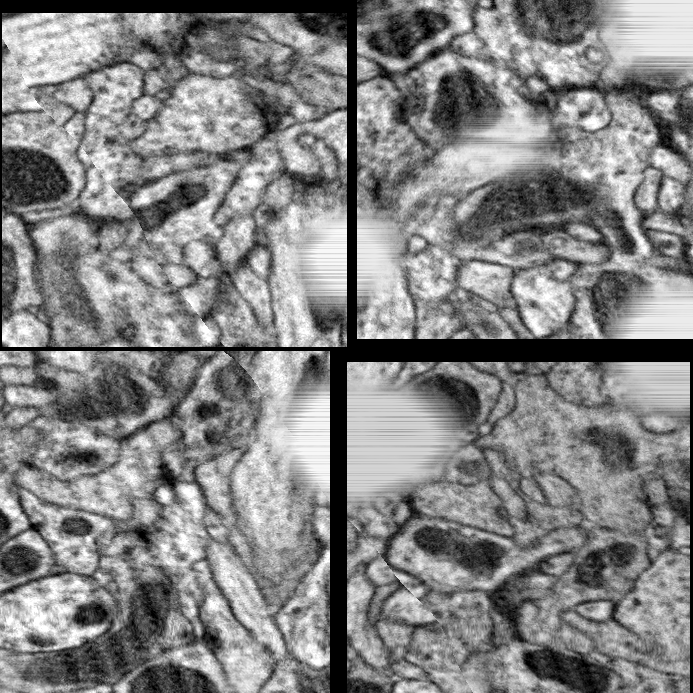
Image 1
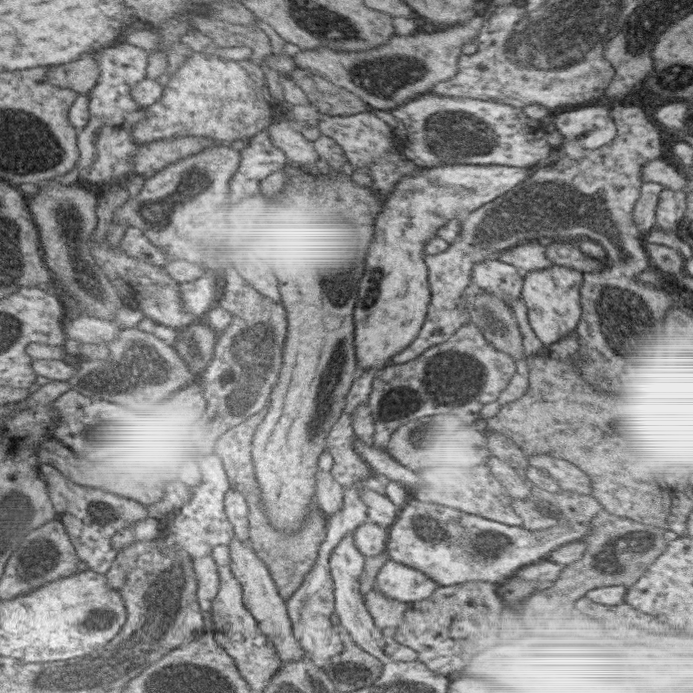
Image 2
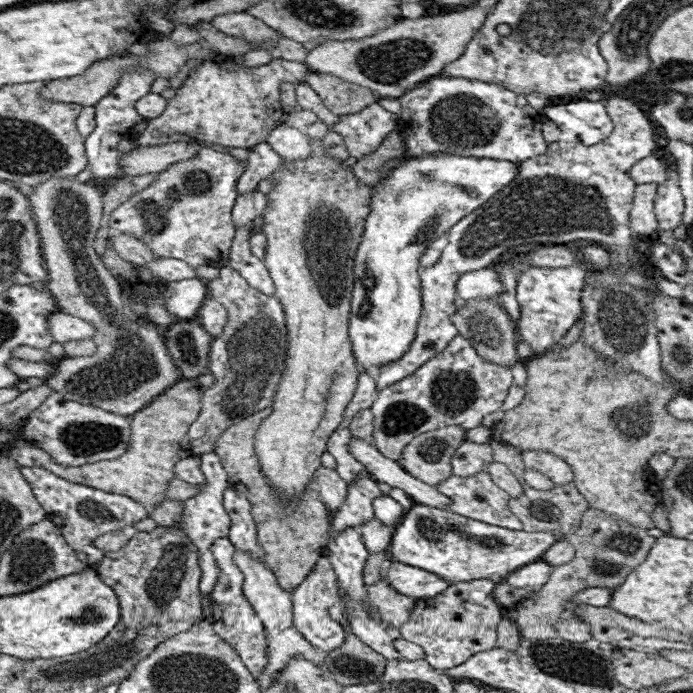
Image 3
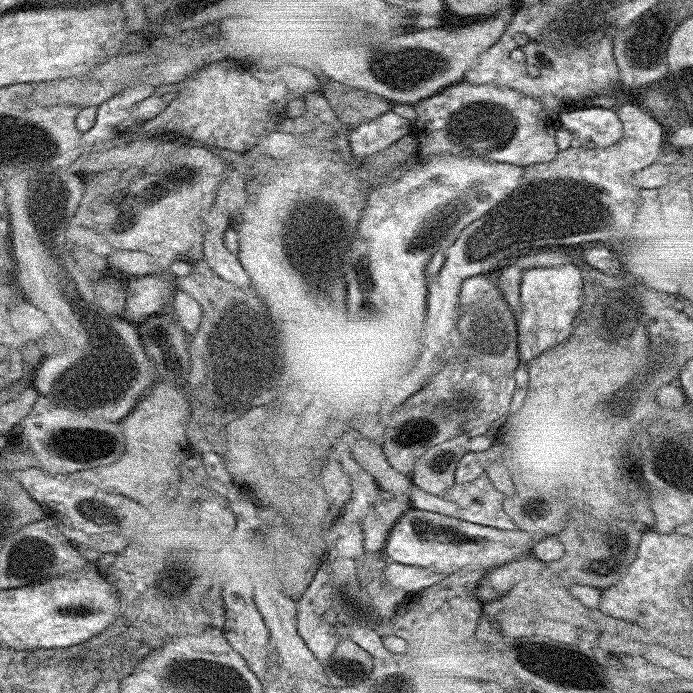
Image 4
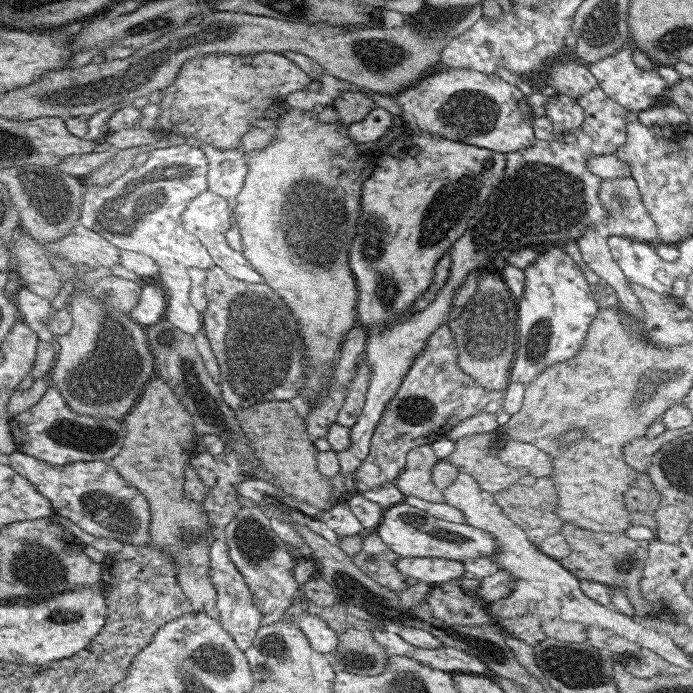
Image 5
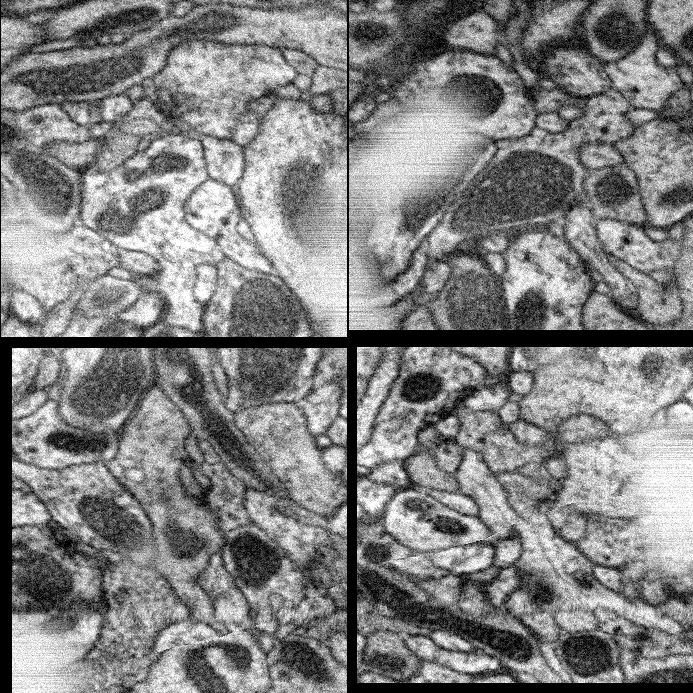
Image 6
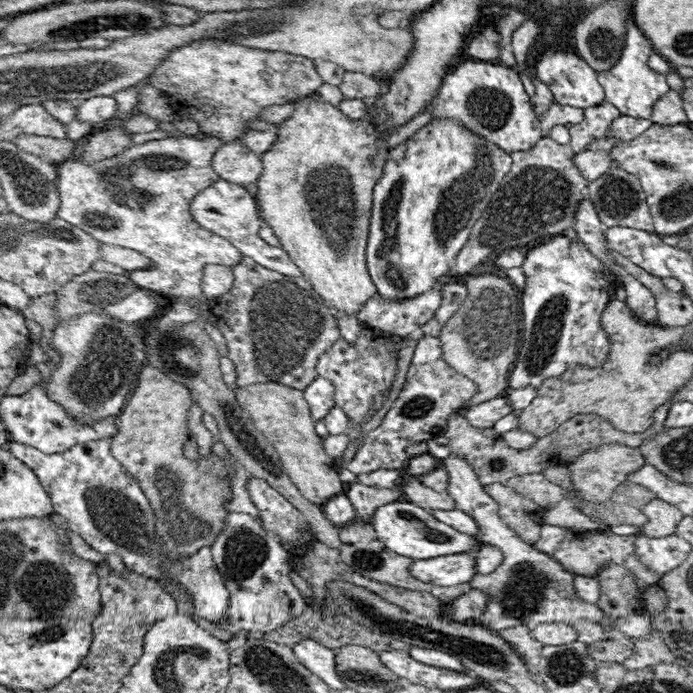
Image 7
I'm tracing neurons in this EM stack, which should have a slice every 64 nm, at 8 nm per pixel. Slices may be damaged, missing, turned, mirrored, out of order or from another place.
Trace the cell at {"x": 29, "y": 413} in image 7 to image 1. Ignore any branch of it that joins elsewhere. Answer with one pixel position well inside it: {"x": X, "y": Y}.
{"x": 68, "y": 448}

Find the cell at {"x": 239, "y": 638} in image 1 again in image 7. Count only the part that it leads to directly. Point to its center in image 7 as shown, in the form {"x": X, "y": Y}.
{"x": 97, "y": 499}

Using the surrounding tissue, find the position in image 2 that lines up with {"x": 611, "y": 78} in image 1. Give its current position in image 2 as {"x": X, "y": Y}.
{"x": 616, "y": 95}

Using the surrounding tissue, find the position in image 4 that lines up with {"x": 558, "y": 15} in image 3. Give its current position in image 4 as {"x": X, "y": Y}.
{"x": 574, "y": 23}

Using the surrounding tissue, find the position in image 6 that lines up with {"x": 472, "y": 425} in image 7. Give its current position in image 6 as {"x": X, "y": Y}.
{"x": 475, "y": 406}

